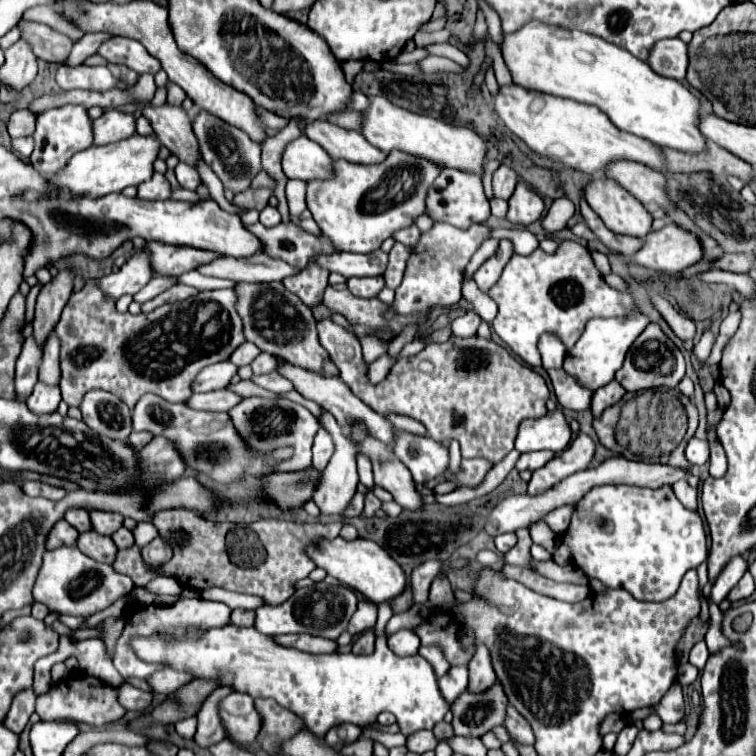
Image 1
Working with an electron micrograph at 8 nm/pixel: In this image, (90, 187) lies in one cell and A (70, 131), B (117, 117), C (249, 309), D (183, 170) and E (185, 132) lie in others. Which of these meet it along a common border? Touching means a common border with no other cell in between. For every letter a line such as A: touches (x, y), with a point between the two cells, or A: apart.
A: touches (69, 159)
B: touches (114, 142)
C: apart
D: apart
E: touches (157, 138)

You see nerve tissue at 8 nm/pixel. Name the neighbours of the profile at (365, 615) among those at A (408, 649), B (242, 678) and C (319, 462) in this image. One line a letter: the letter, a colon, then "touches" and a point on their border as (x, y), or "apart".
A: apart
B: touches (376, 616)
C: apart

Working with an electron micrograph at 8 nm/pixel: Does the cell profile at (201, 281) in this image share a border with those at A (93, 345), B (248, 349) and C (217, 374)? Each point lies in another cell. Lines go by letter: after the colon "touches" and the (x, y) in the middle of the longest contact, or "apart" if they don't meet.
A: touches (218, 288)
B: apart
C: apart

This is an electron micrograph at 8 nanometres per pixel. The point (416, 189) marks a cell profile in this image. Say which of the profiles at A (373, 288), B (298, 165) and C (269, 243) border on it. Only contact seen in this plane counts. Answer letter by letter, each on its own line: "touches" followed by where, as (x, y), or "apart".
A: apart
B: touches (321, 177)
C: touches (330, 240)

